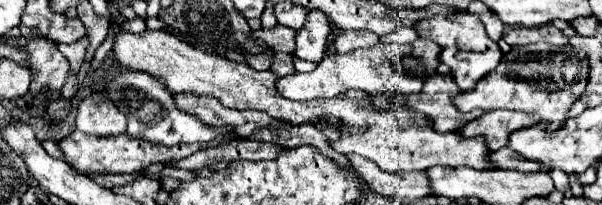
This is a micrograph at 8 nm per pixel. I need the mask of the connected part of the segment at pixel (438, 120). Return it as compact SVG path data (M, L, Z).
M431 76L429 82L423 86L423 90L421 90L419 94L413 94L413 96L411 96L409 104L413 106L413 110L425 114L425 116L431 120L431 126L433 126L435 132L453 132L453 130L459 130L461 124L471 122L471 118L475 120L475 118L479 118L479 116L483 114L483 112L469 112L469 114L459 112L459 110L451 104L451 98L449 98L449 96L453 96L457 90L459 90L459 88L453 84L451 76Z

